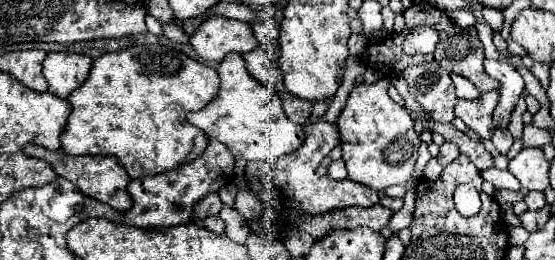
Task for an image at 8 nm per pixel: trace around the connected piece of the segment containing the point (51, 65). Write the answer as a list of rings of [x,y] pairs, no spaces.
[[[49,52],[43,60],[43,76],[49,84],[49,92],[59,98],[67,98],[89,76],[91,56]]]

